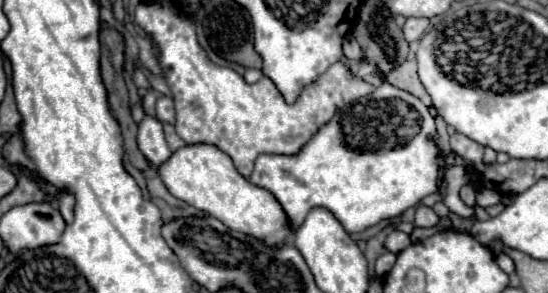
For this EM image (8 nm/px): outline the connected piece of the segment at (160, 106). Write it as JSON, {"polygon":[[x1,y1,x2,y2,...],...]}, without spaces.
{"polygon":[[159,97,157,99,157,119,161,123,175,123,175,103,171,97]]}

